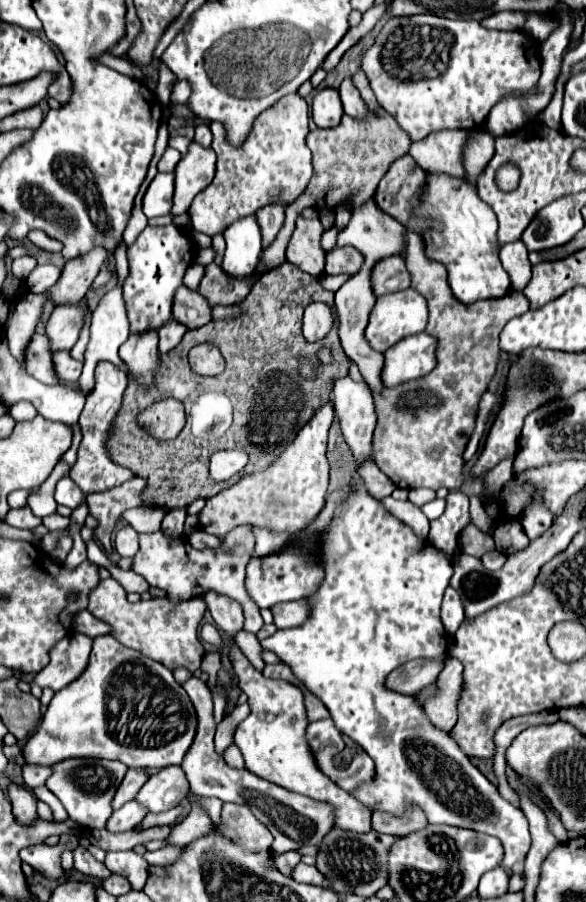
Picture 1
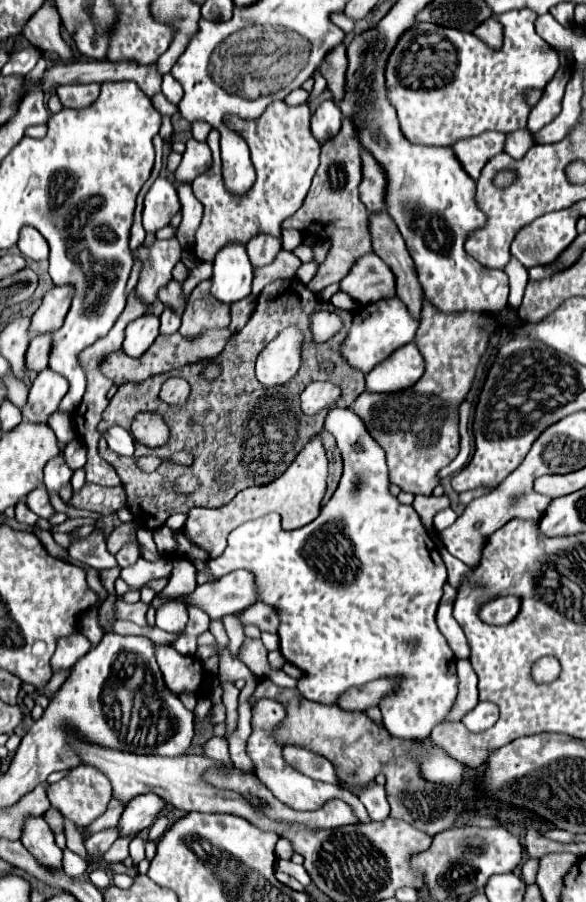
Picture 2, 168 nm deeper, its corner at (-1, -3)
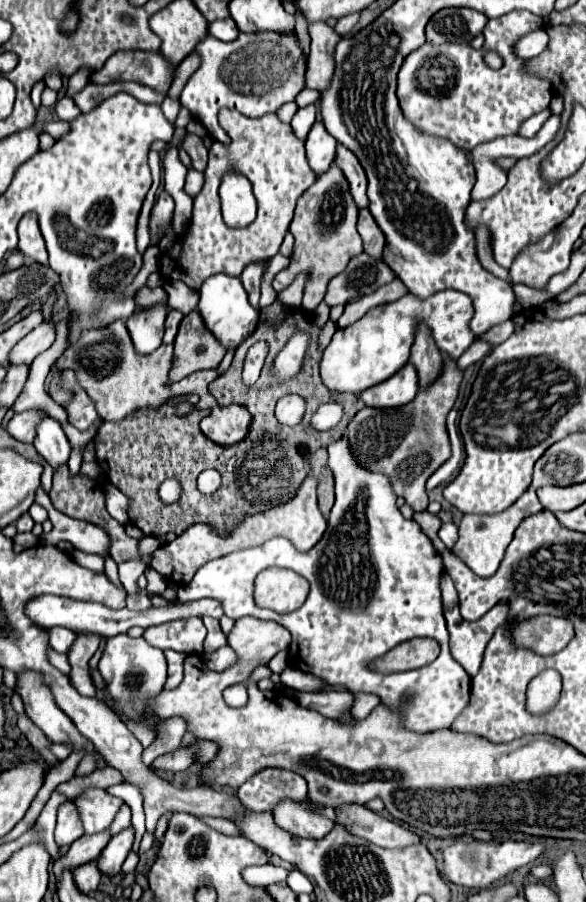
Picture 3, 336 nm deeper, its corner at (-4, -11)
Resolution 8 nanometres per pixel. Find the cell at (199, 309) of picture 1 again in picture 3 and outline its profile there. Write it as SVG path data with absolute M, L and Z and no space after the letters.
M142 287L136 291L134 295L134 301L136 305L140 305L142 309L144 307L152 307L154 303L160 303L160 301L166 301L166 291L162 287L154 287L154 289L148 289L148 287Z

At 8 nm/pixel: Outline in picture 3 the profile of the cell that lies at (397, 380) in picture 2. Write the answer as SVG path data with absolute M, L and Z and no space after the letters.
M408 363L400 373L392 375L388 381L382 385L376 385L372 389L366 389L360 393L360 399L364 401L366 407L376 407L376 409L390 409L390 407L400 407L412 401L418 393L418 377L416 369Z

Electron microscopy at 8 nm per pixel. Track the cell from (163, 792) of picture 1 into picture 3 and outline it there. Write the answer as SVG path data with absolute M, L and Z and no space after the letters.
M132 827L110 839L110 843L104 849L104 853L100 853L100 857L96 861L100 865L100 869L102 869L102 875L112 877L112 875L120 873L122 863L124 863L126 855L132 849L132 843L134 843L134 829Z

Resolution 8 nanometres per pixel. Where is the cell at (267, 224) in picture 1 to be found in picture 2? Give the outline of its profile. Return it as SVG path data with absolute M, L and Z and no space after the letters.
M257 233L257 237L251 237L251 241L247 243L247 253L253 267L269 265L279 251L281 251L281 239L269 237L269 233Z

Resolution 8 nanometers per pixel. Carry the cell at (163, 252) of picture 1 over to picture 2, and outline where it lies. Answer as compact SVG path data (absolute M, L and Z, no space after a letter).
M177 237L173 239L155 239L151 245L141 245L133 251L133 257L141 261L141 273L135 287L137 297L149 305L151 315L161 315L165 305L157 301L157 293L165 287L173 275L173 267L181 261L181 247Z

